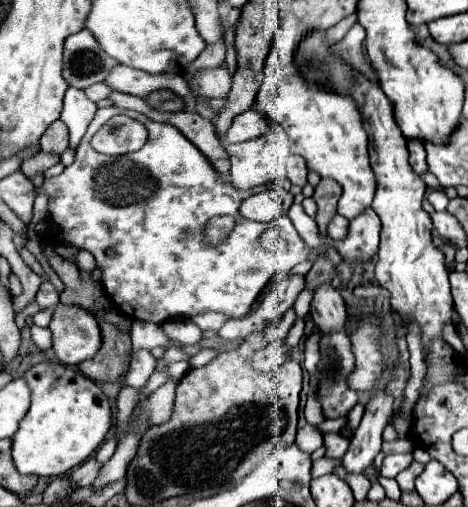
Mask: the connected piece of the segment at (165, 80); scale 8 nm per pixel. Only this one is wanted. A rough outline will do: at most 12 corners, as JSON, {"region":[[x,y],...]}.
{"region":[[125,65],[107,85],[135,97],[171,89],[195,112],[195,95],[181,75],[149,75]]}

